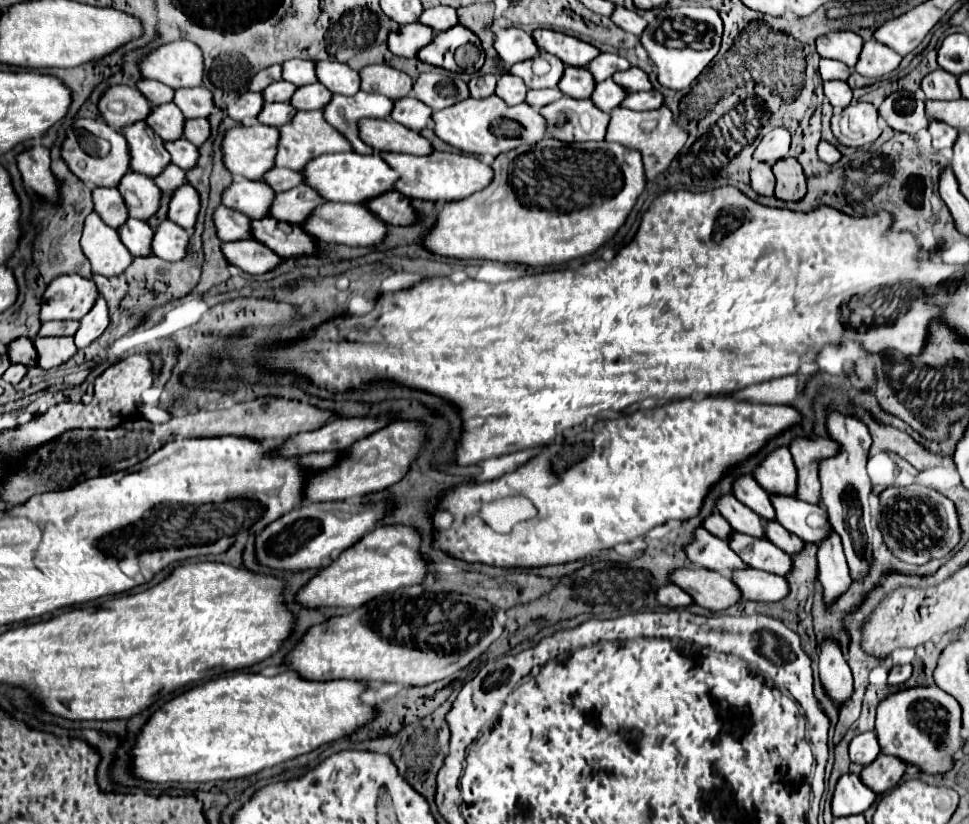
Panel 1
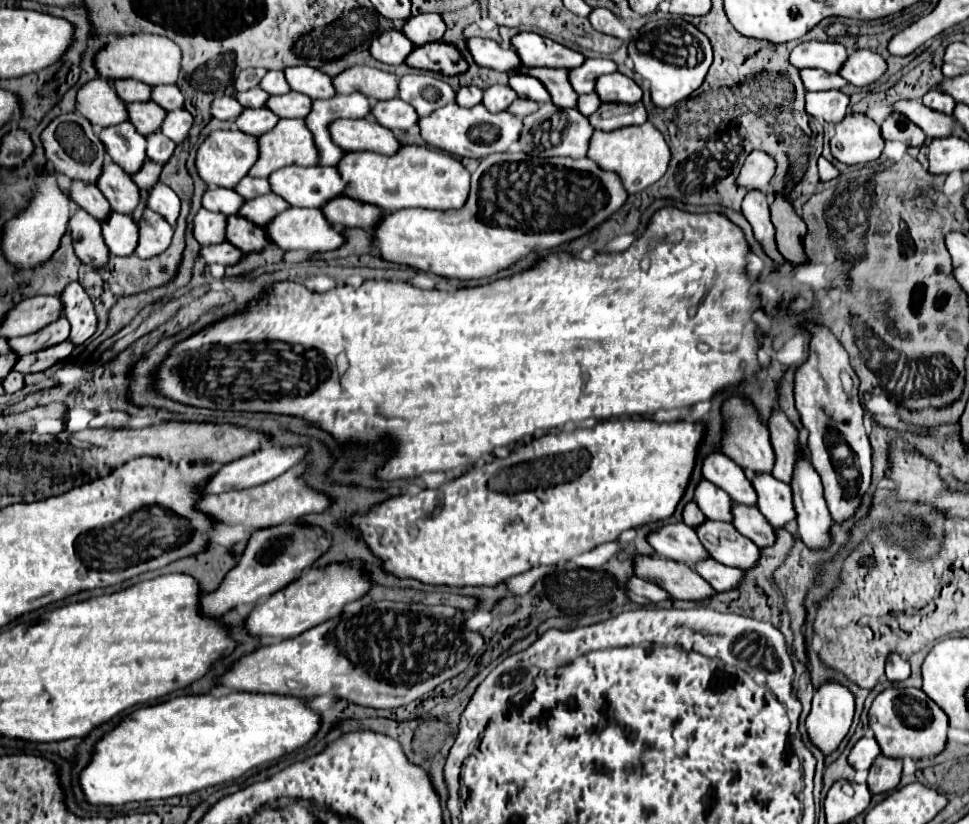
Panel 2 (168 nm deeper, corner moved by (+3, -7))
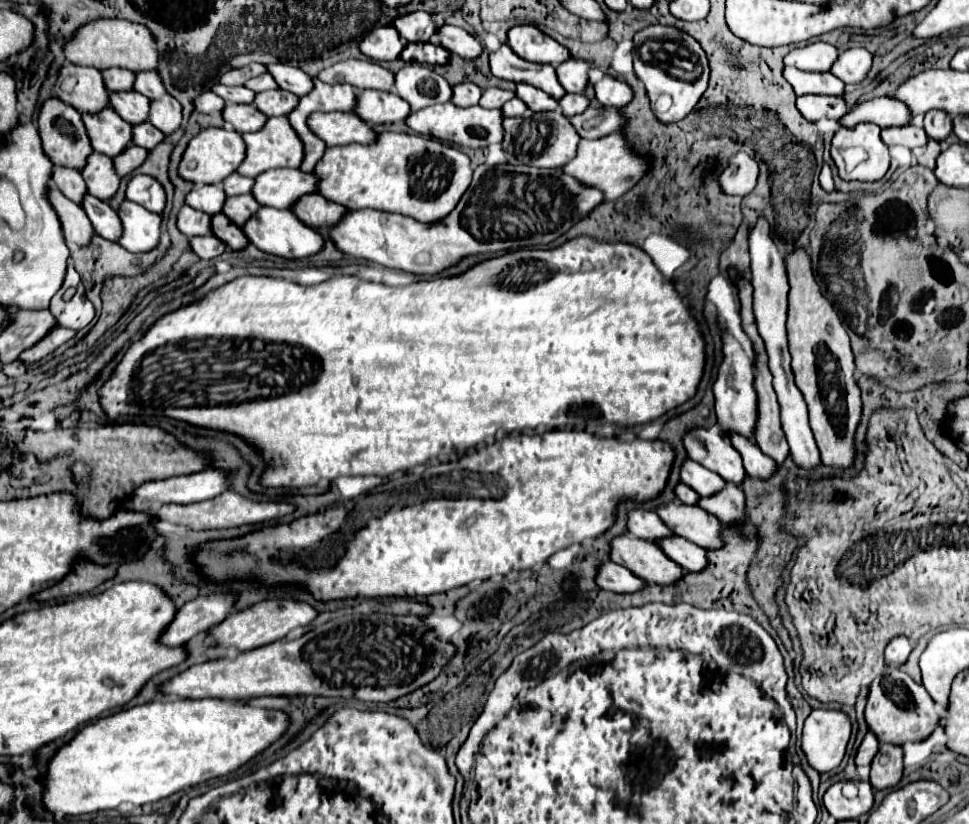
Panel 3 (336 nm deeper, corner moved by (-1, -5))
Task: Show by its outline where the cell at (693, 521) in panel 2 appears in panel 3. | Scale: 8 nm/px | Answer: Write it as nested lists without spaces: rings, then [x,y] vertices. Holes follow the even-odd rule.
[[[682,482],[676,484],[674,494],[676,494],[676,498],[678,498],[680,502],[684,502],[684,504],[696,504],[696,500],[700,498],[690,486],[686,486],[686,484],[682,484]]]

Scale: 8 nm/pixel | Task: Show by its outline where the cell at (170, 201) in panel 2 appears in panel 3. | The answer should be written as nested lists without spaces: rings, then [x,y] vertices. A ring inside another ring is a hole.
[[[134,174],[126,188],[126,200],[144,206],[150,212],[160,214],[166,204],[166,194],[164,194],[164,188],[160,186],[160,182],[154,180],[152,176]]]

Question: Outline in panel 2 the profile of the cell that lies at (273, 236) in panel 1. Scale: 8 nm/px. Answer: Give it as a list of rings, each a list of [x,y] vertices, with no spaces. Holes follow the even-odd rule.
[[[244,216],[228,218],[228,242],[232,242],[244,254],[260,252],[268,244],[272,244],[264,226],[248,222],[248,218],[244,218]]]

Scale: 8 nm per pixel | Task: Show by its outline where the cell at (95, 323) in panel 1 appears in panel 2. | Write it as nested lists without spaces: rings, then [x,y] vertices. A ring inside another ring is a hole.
[[[72,282],[72,286],[66,286],[62,298],[64,298],[64,310],[66,310],[64,316],[68,318],[72,326],[70,340],[76,346],[84,344],[88,338],[94,336],[96,326],[98,326],[94,304],[78,282]]]

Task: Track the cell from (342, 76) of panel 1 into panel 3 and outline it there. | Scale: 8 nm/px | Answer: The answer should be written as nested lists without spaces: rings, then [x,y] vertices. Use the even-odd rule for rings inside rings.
[[[266,64],[266,70],[282,90],[288,90],[296,96],[304,96],[312,90],[312,76],[304,74],[300,68],[288,64]]]

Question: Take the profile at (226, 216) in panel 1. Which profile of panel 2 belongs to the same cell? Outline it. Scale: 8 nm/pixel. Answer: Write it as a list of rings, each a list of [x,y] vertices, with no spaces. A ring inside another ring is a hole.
[[[200,210],[194,218],[194,236],[202,246],[210,246],[210,244],[220,244],[226,240],[226,222],[228,218],[224,214],[216,214],[216,212],[208,212],[208,210]]]

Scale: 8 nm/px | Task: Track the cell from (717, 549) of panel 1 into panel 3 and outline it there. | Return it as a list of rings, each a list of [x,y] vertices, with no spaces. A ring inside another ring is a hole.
[[[634,508],[628,512],[626,532],[636,538],[644,538],[644,540],[656,540],[660,536],[672,534],[668,526],[664,526],[664,522],[658,518],[656,512],[648,512],[642,508]]]

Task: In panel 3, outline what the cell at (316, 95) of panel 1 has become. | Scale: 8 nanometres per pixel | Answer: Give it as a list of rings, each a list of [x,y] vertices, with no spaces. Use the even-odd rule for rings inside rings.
[[[276,88],[276,90],[266,90],[256,94],[254,104],[266,116],[286,116],[288,112],[292,112],[292,108],[296,108],[298,96],[292,96],[290,92]]]

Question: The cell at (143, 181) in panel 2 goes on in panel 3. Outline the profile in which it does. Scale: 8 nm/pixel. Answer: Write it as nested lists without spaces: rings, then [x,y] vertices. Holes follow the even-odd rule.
[[[128,144],[118,156],[114,156],[114,168],[116,168],[116,174],[118,176],[126,176],[130,174],[134,168],[138,168],[148,156],[148,150],[140,148],[140,146],[134,146],[134,144]]]

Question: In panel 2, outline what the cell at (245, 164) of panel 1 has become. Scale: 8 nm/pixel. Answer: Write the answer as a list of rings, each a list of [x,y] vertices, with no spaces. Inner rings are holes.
[[[216,130],[198,148],[196,166],[198,166],[198,174],[206,180],[208,186],[236,188],[238,182],[244,176],[248,176],[248,172],[256,164],[258,156],[260,156],[260,148],[258,148],[258,138],[256,136],[244,134],[240,130]]]

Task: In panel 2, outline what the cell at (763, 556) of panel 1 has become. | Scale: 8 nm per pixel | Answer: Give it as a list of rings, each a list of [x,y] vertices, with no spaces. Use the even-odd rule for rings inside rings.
[[[706,520],[696,534],[700,534],[700,540],[708,546],[712,558],[726,566],[752,570],[760,560],[760,548],[744,538],[732,524]]]

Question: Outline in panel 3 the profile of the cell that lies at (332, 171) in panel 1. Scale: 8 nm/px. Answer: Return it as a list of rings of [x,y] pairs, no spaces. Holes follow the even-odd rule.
[[[292,168],[268,170],[256,176],[252,196],[260,206],[290,208],[296,198],[316,192],[316,176]]]

